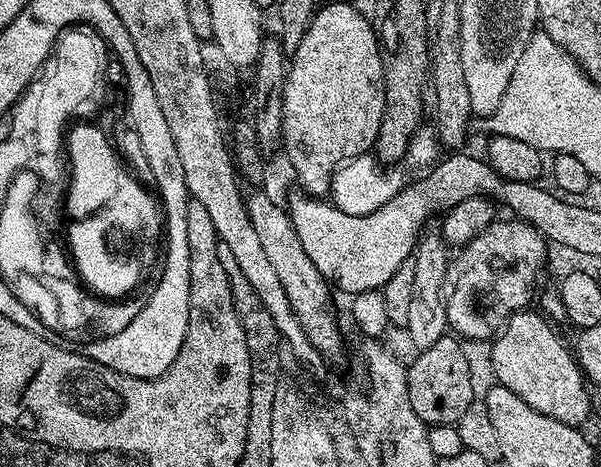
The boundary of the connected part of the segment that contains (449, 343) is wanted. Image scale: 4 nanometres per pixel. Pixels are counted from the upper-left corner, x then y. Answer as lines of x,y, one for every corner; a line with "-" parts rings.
447,332
435,340
431,348
420,351
416,356
418,358
407,366
407,396
411,396
411,408
415,408
415,416
419,416
419,420
423,420
428,427
456,426
459,416
463,416
463,412
467,412
475,400
471,371
462,343

